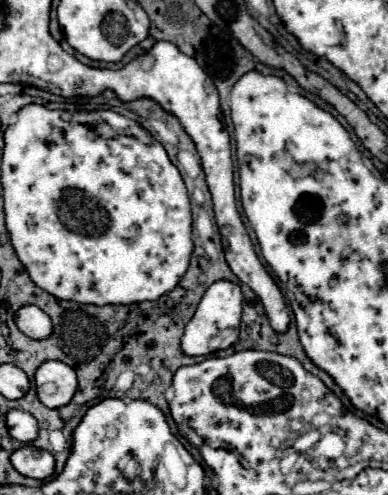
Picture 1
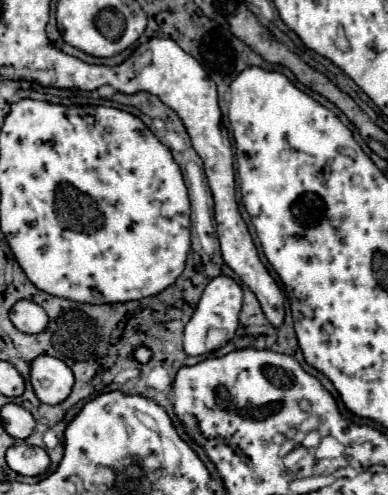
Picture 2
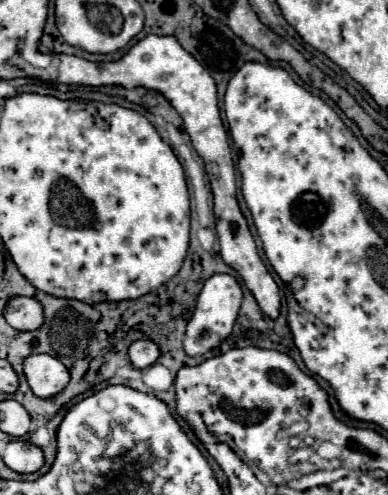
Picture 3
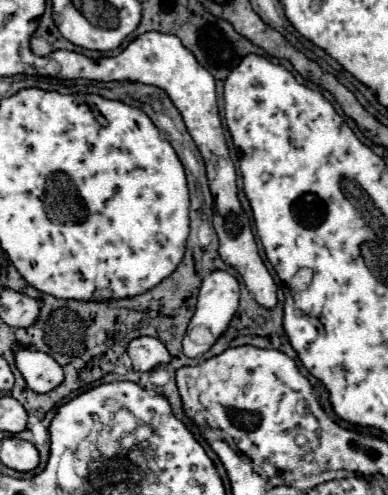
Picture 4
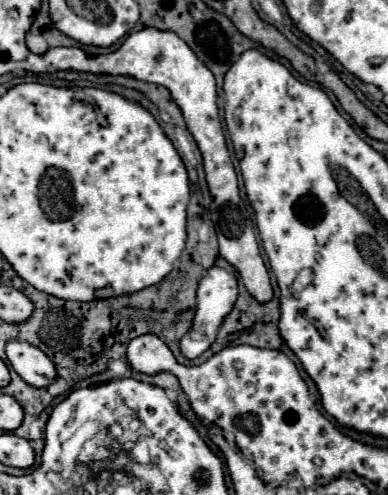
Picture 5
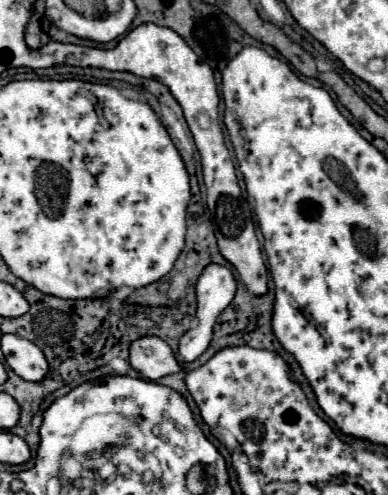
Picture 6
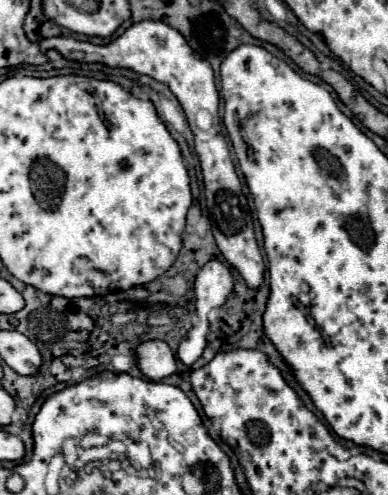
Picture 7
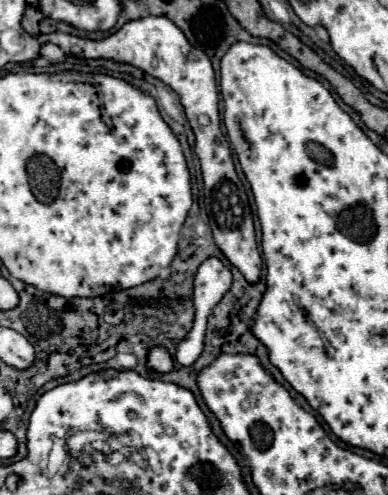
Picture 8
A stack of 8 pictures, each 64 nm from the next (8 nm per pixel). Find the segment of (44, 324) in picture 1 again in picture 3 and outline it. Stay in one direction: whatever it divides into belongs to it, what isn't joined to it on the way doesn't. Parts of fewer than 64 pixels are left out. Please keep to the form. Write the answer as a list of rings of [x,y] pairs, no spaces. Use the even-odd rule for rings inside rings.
[[[26,296],[12,298],[4,310],[4,316],[8,324],[20,332],[38,330],[44,324],[44,310],[40,308],[40,302]]]

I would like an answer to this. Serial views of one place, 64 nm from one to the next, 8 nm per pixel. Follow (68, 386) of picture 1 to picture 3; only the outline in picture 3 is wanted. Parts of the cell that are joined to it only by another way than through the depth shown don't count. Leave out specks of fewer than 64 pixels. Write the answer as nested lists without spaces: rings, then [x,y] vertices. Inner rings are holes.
[[[48,354],[28,356],[28,360],[24,360],[24,372],[32,392],[46,400],[60,394],[70,382],[68,368]]]

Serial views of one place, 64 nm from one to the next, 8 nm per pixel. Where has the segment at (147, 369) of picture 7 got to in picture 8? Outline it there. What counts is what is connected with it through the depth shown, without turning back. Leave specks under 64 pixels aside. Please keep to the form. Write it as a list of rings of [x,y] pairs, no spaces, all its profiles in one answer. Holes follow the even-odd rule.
[[[152,346],[148,350],[148,360],[146,360],[146,366],[152,370],[152,372],[172,372],[174,368],[174,360],[170,358],[168,350],[164,346]]]

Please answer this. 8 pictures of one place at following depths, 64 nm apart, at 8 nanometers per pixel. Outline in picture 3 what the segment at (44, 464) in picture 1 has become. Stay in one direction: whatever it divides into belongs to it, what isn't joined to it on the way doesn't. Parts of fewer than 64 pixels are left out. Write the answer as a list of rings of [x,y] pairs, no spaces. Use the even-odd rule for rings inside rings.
[[[12,440],[4,450],[4,462],[18,474],[32,474],[44,466],[44,454],[26,440]]]

